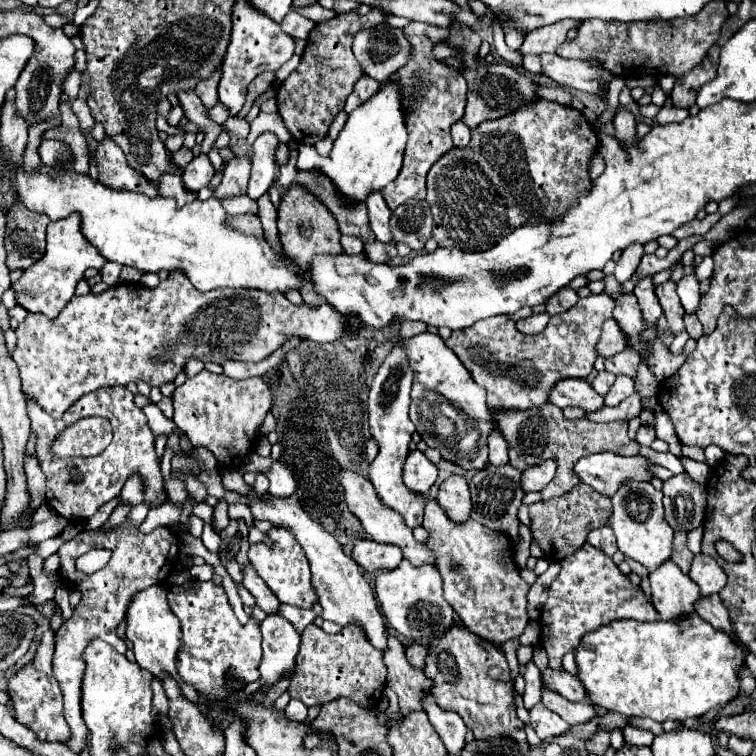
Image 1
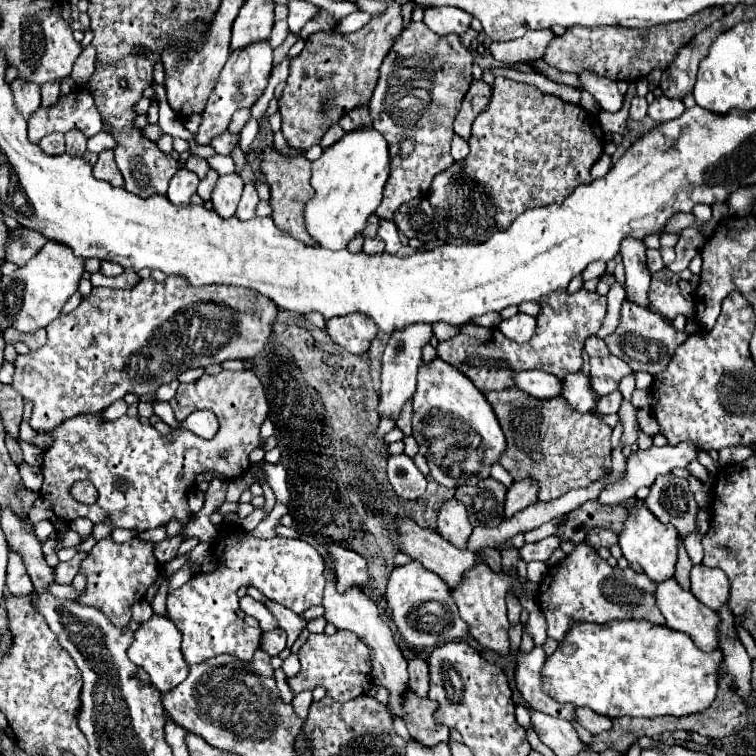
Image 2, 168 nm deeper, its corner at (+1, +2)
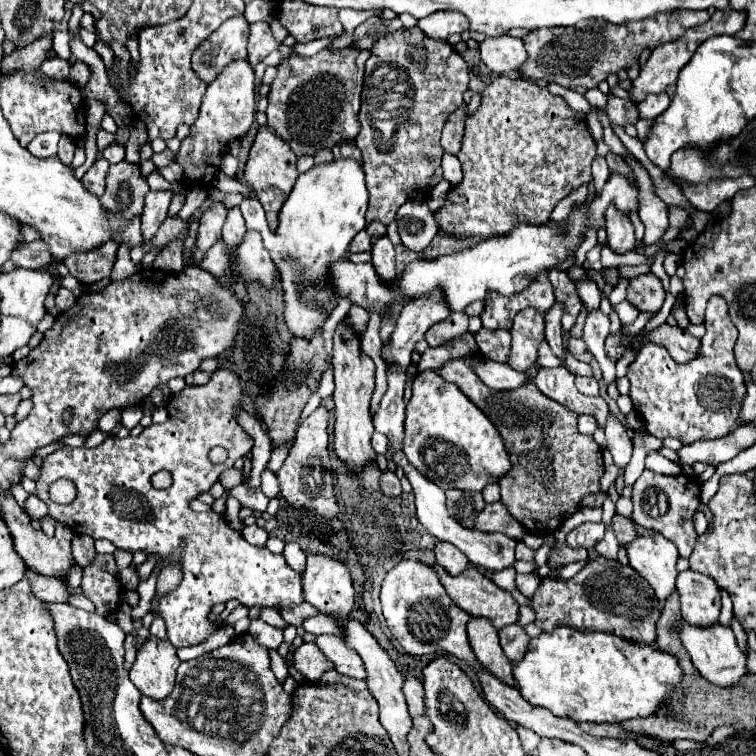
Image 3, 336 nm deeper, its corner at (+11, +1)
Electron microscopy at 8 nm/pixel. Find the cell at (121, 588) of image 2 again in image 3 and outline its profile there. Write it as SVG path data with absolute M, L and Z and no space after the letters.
M97 554L95 562L83 570L83 594L95 604L97 614L107 616L121 606L123 586L113 554Z

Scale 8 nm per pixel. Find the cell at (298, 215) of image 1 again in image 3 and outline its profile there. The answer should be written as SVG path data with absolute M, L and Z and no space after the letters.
M261 126L259 134L257 134L253 146L251 146L251 154L249 154L249 160L247 160L247 166L245 166L245 180L255 190L255 196L265 210L265 216L267 216L267 222L269 222L271 230L277 228L279 210L281 210L285 198L289 196L289 192L291 192L291 188L293 188L293 184L299 176L297 168L295 168L295 162L297 162L297 158L291 152L289 144L285 144L277 134L273 134L271 128Z

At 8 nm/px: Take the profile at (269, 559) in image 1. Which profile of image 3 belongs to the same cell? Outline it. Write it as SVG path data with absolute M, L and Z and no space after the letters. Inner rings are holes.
M217 370L217 372L213 372L213 376L211 376L211 380L209 380L209 384L205 384L205 386L185 386L179 394L173 394L171 396L171 400L169 400L169 404L167 404L167 410L169 410L169 420L165 422L165 424L151 424L149 428L145 428L139 436L127 436L127 438L117 438L117 436L109 436L101 446L97 446L97 448L61 448L61 450L57 450L57 452L53 452L53 454L49 454L47 458L45 458L45 462L43 462L43 466L41 466L41 478L39 478L39 482L37 482L37 496L49 506L49 516L51 518L55 518L57 522L61 522L61 524L65 524L67 528L71 528L75 534L87 534L87 536L91 536L91 538L95 538L95 540L99 540L99 538L105 538L105 540L109 540L109 542L113 542L115 544L115 548L121 548L121 550L127 550L127 552L139 552L139 550L143 550L147 556L159 556L159 560L161 562L167 562L167 564L163 564L163 566L169 566L169 564L179 564L181 566L181 572L183 572L183 580L181 580L181 584L175 588L175 590L171 590L171 592L167 592L167 594L163 594L163 598L159 598L159 604L157 604L157 612L159 612L159 616L165 620L165 626L167 626L167 634L169 634L169 640L171 640L171 644L175 646L175 648L183 648L183 646L195 646L195 644L201 644L209 634L213 634L215 632L215 628L213 628L213 624L209 622L209 610L211 610L211 606L213 604L217 604L217 602L229 602L229 600L239 600L239 602L243 602L245 606L253 606L253 604L259 604L259 606L267 606L267 608L283 608L283 606L291 606L291 604L301 604L303 602L303 586L301 586L301 574L297 574L297 572L293 572L289 566L287 566L287 562L285 562L285 558L283 558L283 554L271 554L267 548L257 548L257 546L251 546L249 542L245 542L243 540L243 536L241 534L237 534L237 532L233 532L231 528L229 528L229 524L223 520L223 515L219 515L213 510L205 511L205 512L193 512L191 508L189 508L189 502L193 500L193 498L197 498L199 494L203 494L203 492L207 492L217 480L219 480L219 474L223 472L223 470L227 470L227 468L231 468L233 466L233 462L237 460L237 458L243 458L243 456L247 456L249 454L249 450L251 450L251 446L253 446L253 440L251 440L251 436L237 424L237 420L235 420L235 408L239 408L241 406L241 386L239 386L239 378L235 376L235 374L231 374L231 372L227 372L227 370ZM215 446L223 446L225 450L227 450L227 460L223 462L223 464L211 464L211 460L209 460L209 450L211 448L215 448ZM159 470L169 470L171 472L171 476L173 476L173 486L171 488L167 488L167 490L157 490L157 488L153 488L151 486L151 476L155 474L155 472L159 472ZM59 478L67 478L67 480L71 480L73 484L75 484L75 488L77 488L77 498L71 502L71 504L65 504L65 506L59 506L59 504L55 504L51 498L49 498L49 486L55 482L55 480L59 480Z

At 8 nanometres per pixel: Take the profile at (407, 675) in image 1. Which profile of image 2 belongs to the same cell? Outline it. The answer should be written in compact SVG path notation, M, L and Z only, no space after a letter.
M407 689L407 695L403 695L403 721L407 723L407 729L409 729L411 737L421 741L427 747L433 747L433 745L449 739L449 729L439 725L439 723L435 723L435 717L433 717L435 709L437 709L435 701L427 699L427 697L425 699L417 699L417 695L411 689Z

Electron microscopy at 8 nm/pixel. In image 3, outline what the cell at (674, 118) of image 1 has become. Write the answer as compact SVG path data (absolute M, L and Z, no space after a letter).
M661 92L661 94L649 94L643 102L637 104L637 108L639 108L641 118L657 118L659 114L663 114L667 110L669 102L671 100L669 100L669 96L665 92Z

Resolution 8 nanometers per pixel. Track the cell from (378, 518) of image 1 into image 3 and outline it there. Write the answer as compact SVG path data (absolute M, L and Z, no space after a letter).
M435 564L435 568L437 568L437 572L439 572L439 576L441 576L441 582L443 582L447 594L451 596L451 600L453 600L457 606L461 606L465 612L469 612L471 616L479 616L479 618L483 616L483 618L491 620L491 624L493 624L497 630L501 630L503 626L509 626L509 624L513 624L513 622L519 620L519 604L513 600L513 596L511 596L507 590L495 586L495 584L493 584L487 576L483 576L477 568L469 568L469 570L465 570L461 576L449 576L449 574L447 574L441 566L437 566L437 564Z

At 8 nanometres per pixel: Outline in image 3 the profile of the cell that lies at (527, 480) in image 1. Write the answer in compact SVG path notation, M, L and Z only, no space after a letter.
M501 502L487 504L487 506L479 512L473 528L479 530L479 532L487 532L487 534L491 534L491 532L501 532L501 534L507 534L507 536L511 536L511 538L515 538L515 540L523 540L525 528L523 528L515 518L511 518L509 512L505 512L505 510L507 510L507 508L505 508Z

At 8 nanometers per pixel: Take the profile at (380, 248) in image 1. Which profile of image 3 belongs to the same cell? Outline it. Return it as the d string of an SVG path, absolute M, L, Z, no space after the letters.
M361 230L355 238L353 238L353 242L349 244L349 252L365 252L365 250L369 250L371 248L371 238L369 238L369 234L365 232L365 230Z

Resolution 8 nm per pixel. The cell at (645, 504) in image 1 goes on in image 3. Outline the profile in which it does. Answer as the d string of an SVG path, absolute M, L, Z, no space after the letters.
M661 534L637 536L625 546L629 556L629 566L635 568L655 590L657 598L665 602L675 590L677 578L677 558L679 552L671 540Z

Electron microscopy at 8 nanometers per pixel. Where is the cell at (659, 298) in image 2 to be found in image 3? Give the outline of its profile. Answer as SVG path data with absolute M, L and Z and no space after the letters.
M641 274L629 280L625 300L639 308L639 312L659 312L665 300L665 290L655 274Z

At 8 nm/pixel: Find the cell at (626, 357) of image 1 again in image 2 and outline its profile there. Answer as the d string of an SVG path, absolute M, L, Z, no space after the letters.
M615 355L591 359L591 377L609 377L619 383L627 375L631 375L631 367L627 367L627 363L623 363L623 359Z

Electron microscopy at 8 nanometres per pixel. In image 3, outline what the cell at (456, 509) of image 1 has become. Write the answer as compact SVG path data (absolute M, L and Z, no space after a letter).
M439 542L435 546L435 556L437 556L437 564L441 568L445 568L451 576L459 576L465 566L467 566L467 556L463 552L459 552L453 544L449 542Z

